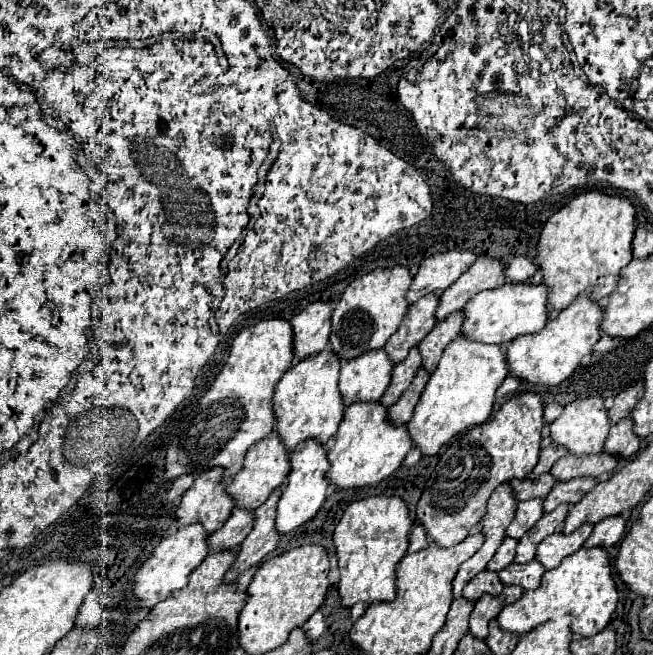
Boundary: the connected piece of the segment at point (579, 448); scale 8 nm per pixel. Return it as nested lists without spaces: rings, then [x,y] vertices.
[[[589,396],[583,400],[575,400],[565,406],[563,414],[551,422],[551,438],[555,444],[563,444],[571,454],[597,454],[603,450],[605,436],[609,434],[611,420],[601,396]]]

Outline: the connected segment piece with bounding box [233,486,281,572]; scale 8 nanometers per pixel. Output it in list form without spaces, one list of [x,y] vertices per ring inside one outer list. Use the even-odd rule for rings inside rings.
[[[281,486],[269,496],[269,500],[265,504],[261,504],[255,510],[255,526],[251,530],[251,534],[243,540],[241,548],[239,548],[239,556],[233,564],[233,568],[237,572],[247,570],[249,566],[261,562],[269,552],[273,552],[279,544],[279,536],[277,532],[273,532],[273,520],[277,516],[277,496],[281,496]]]

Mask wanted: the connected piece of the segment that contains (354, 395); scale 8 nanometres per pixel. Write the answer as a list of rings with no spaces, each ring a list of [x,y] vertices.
[[[385,348],[363,352],[357,360],[345,362],[339,378],[339,390],[345,406],[361,400],[379,400],[391,382],[393,368],[395,364]]]

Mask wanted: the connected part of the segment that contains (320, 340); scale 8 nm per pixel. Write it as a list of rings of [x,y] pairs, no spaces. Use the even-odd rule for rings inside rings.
[[[313,302],[291,320],[295,332],[293,344],[297,360],[313,356],[329,346],[331,314],[331,302]]]

